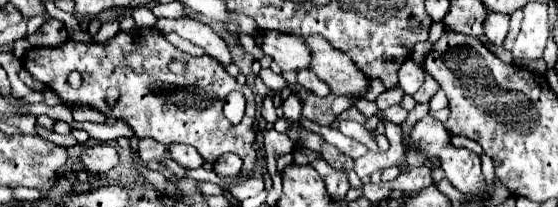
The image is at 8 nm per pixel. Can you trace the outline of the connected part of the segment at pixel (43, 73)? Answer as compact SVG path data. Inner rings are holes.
M134 27L130 31L118 31L106 43L80 43L64 41L58 47L32 47L22 57L24 69L48 89L52 89L68 107L92 107L106 117L126 121L138 139L152 137L158 143L186 143L196 147L204 161L212 161L206 155L212 151L232 151L244 161L244 171L252 171L258 155L254 149L254 113L256 103L248 95L246 115L238 125L232 125L222 113L222 99L238 87L236 79L230 77L224 67L204 55L190 57L188 53L174 47L156 27ZM172 61L182 61L186 73L174 75L170 71ZM78 71L82 77L80 89L72 89L68 75ZM104 87L118 87L122 97L114 107L104 103Z

